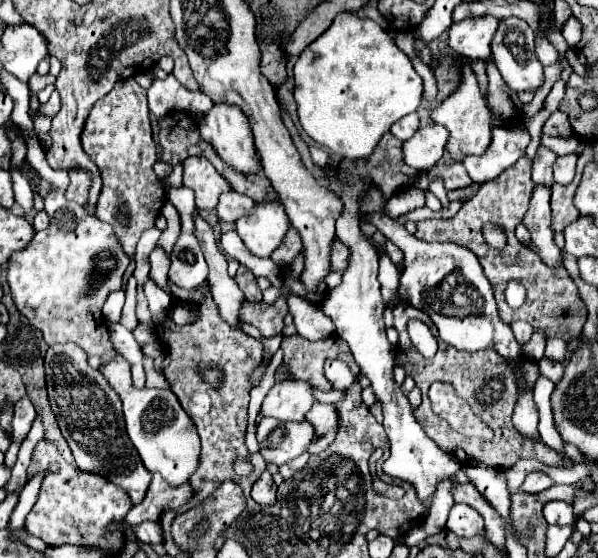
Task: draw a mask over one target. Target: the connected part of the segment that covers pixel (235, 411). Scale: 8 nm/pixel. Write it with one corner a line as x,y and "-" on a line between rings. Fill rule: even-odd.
208,282
200,284
196,290
204,294
202,304
198,304
196,322
178,326
168,316
156,328
156,332
162,332
160,340
164,342
166,352
170,356
170,364
164,368
168,386
178,396
182,408
192,418
202,438
200,468
190,478
190,484
196,490
196,496
178,512
186,512
192,506
198,506
200,502
210,498
210,488
218,488
224,480
228,480
228,476
234,476
232,460
236,456
250,456
244,444
244,436
248,428
248,402
250,402
250,390
252,390
250,374
262,364
262,344
256,338
244,332
232,330
228,324
222,322
216,310
216,304
210,298
-
212,366
216,366
222,372
222,382
218,388
204,382
200,374
200,368
212,368

